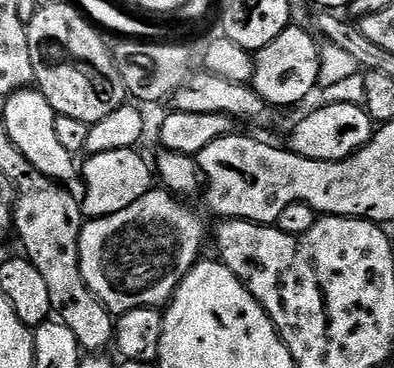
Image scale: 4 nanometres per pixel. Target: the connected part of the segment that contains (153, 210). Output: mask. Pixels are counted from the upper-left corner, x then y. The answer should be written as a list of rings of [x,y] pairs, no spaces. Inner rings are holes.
[[[154,187],[151,188],[149,193],[146,193],[140,199],[136,199],[136,203],[132,203],[132,207],[124,207],[124,211],[116,211],[116,215],[95,217],[83,224],[82,234],[80,235],[80,271],[84,275],[84,283],[105,303],[106,308],[110,310],[111,314],[121,315],[129,311],[129,309],[148,309],[165,306],[178,290],[178,284],[198,264],[200,258],[203,256],[202,221],[186,205],[189,204],[183,203],[179,198],[171,195],[169,192],[163,191],[161,188]]]

